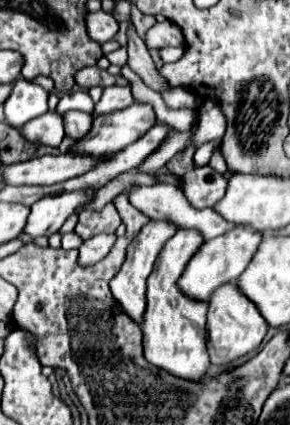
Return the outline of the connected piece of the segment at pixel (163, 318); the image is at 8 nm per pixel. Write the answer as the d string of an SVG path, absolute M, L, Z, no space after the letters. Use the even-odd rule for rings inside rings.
M177 229L177 233L163 245L157 265L147 279L146 310L143 316L143 345L145 357L149 363L189 381L199 381L205 377L209 367L207 353L207 303L187 299L185 293L177 287L177 279L181 277L189 259L203 245L203 235L197 229Z

